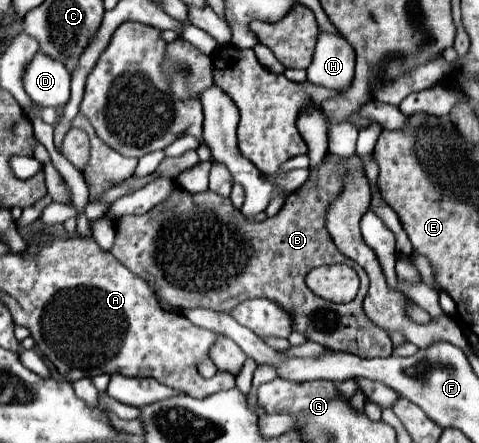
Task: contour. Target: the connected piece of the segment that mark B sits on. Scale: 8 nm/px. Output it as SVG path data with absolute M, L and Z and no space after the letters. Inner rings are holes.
M323 159L315 169L315 183L309 179L287 197L277 215L261 223L247 223L227 197L213 191L191 195L175 187L171 197L149 213L121 217L111 251L131 273L145 279L171 309L205 307L229 311L245 297L267 297L289 311L293 329L299 329L309 341L359 357L388 357L393 352L388 333L361 309L367 293L367 273L337 251L325 227L327 209L343 189L343 175L347 175L343 163ZM323 263L345 263L357 271L361 287L353 301L345 305L315 305L315 295L305 287L305 275Z

